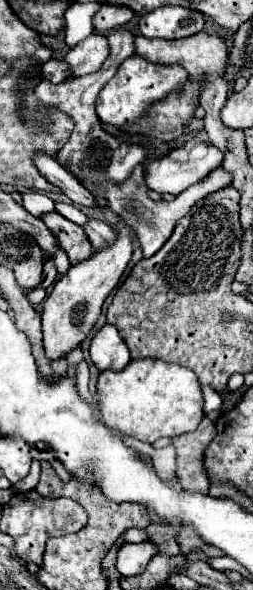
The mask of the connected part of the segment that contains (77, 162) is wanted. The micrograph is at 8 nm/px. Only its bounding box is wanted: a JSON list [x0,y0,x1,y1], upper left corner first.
[34,28,152,184]

